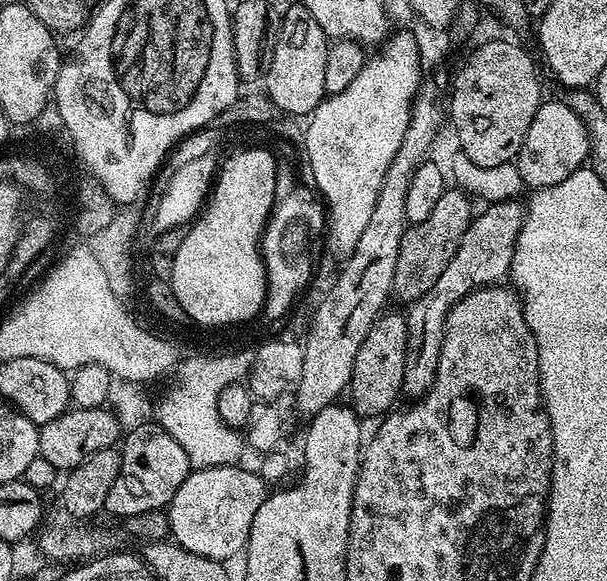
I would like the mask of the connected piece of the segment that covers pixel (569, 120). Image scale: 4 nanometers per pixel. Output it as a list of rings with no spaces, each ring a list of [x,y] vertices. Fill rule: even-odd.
[[[563,100],[541,102],[538,113],[534,115],[523,143],[514,162],[521,182],[530,189],[540,190],[560,184],[572,172],[583,166],[591,154],[588,130],[580,115],[574,113]]]

